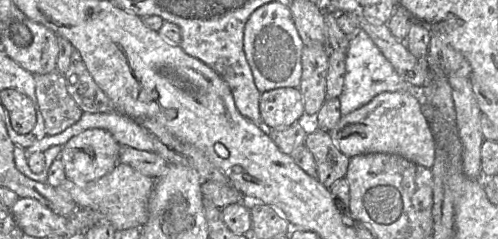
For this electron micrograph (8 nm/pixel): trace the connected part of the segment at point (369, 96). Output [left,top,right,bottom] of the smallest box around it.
[338,29,433,123]

